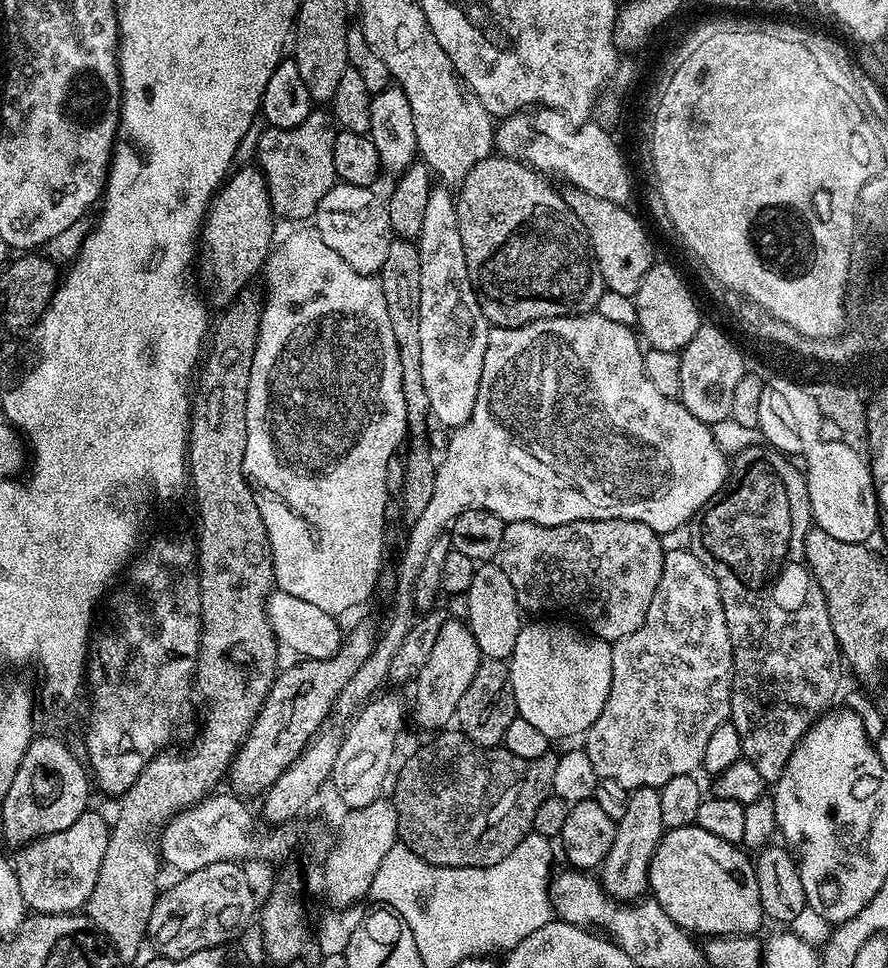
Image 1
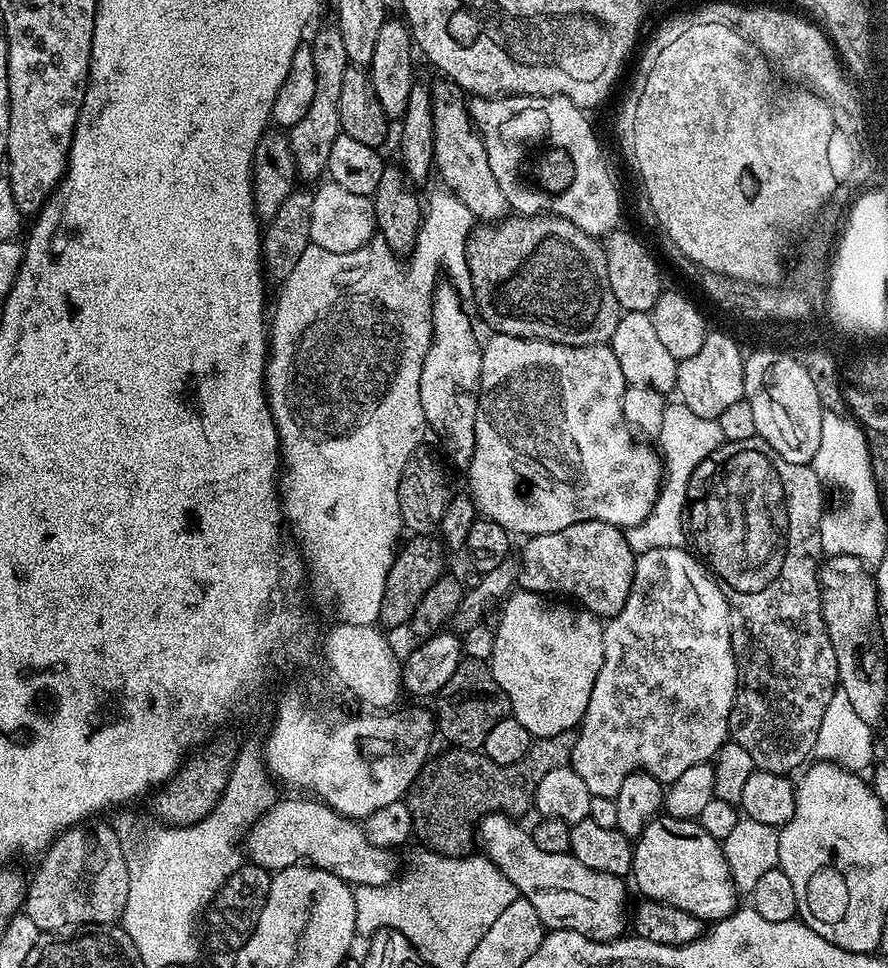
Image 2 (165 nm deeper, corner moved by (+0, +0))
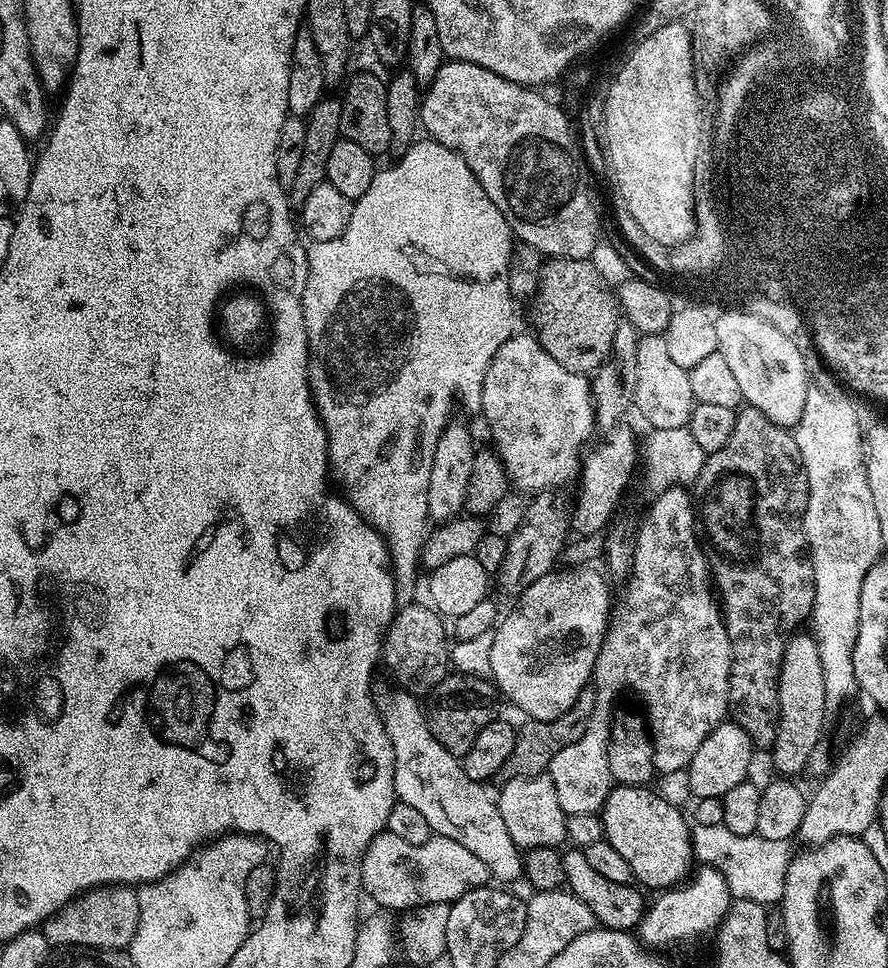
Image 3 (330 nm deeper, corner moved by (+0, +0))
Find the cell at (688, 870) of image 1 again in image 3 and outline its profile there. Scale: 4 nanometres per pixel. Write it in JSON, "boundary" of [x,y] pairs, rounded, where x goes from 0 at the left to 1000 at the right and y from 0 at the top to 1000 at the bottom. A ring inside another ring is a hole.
{"boundary":[[[730,812],[690,813],[678,836],[680,867],[705,888],[705,895],[709,895],[713,906],[717,910],[722,909],[720,912],[726,918],[751,919],[774,910],[780,900],[779,862],[777,851],[770,848],[769,841],[759,832],[751,831],[745,823],[738,822],[734,816]]]}

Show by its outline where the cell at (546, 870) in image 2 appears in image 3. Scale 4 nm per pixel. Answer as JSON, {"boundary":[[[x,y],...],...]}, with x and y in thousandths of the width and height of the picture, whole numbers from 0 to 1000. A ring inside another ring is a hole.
{"boundary":[[[445,714],[432,724],[430,722],[427,724],[426,735],[444,775],[444,812],[447,827],[457,833],[466,833],[466,837],[475,840],[480,844],[480,849],[484,849],[490,863],[511,866],[511,870],[525,874],[525,878],[529,878],[534,886],[543,888],[557,908],[559,905],[563,909],[587,908],[590,899],[588,880],[577,869],[574,862],[570,862],[570,851],[565,849],[565,843],[559,835],[559,826],[550,823],[545,819],[546,811],[530,806],[523,799],[521,788],[515,782],[507,780],[493,767],[493,762],[489,762],[489,758],[482,753],[479,732],[468,724],[472,722],[465,716]]]}

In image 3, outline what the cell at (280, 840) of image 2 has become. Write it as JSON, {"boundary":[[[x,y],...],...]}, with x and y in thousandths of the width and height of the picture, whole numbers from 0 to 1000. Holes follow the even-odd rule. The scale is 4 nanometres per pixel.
{"boundary":[[[434,857],[418,868],[412,882],[408,884],[407,911],[409,920],[412,923],[413,929],[416,926],[421,933],[429,934],[432,938],[468,940],[474,936],[505,936],[520,923],[528,921],[530,917],[548,914],[551,909],[550,896],[541,886],[534,886],[534,882],[529,882],[529,878],[525,878],[525,874],[511,870],[511,866],[490,862],[475,874],[462,874],[462,870],[453,870],[453,866],[448,866],[448,862]]]}

